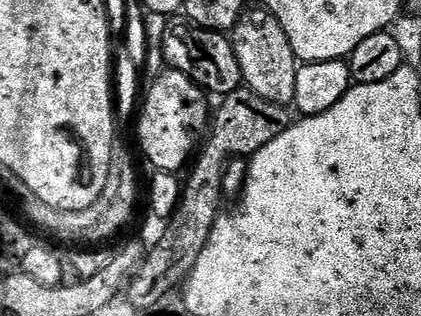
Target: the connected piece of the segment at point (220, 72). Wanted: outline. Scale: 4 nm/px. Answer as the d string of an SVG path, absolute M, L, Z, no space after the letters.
M176 20L169 21L165 28L163 42L165 63L173 70L182 71L194 85L209 95L223 96L241 89L243 74L231 37L219 30L189 28L183 21L182 23L174 21Z

